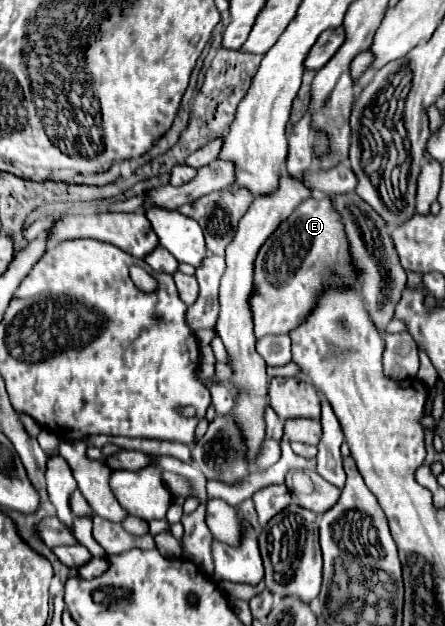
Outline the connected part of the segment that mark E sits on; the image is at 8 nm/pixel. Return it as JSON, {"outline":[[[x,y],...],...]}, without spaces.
{"outline":[[[304,200],[258,250],[254,262],[254,294],[248,302],[256,340],[272,332],[288,334],[312,310],[324,284],[356,286],[352,274],[344,230],[330,200]]]}

